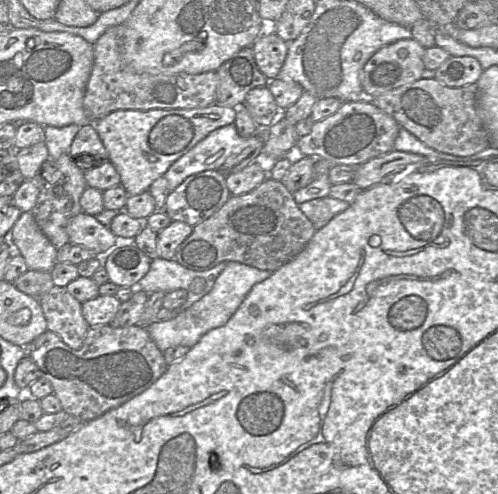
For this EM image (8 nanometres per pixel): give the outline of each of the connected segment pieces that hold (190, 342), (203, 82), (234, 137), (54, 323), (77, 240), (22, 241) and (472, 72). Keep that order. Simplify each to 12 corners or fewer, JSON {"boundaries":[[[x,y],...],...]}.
{"boundaries":[[[228,261],[210,292],[148,325],[163,353],[225,325],[274,271]],[[125,24],[94,43],[83,98],[90,122],[116,110],[216,102],[216,71],[137,73]],[[235,123],[212,131],[163,175],[170,192],[191,175],[221,170],[254,135]],[[54,285],[41,299],[47,330],[73,349],[89,324],[82,303]],[[84,212],[71,218],[69,243],[103,257],[119,243],[109,227]],[[31,212],[9,234],[28,270],[51,272],[57,249]],[[451,56],[434,73],[448,87],[476,84],[478,60]]]}

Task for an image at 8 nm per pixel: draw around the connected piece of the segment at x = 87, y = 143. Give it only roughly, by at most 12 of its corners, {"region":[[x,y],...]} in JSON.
{"region":[[94,123],[80,126],[69,154],[83,170],[108,160]]}

